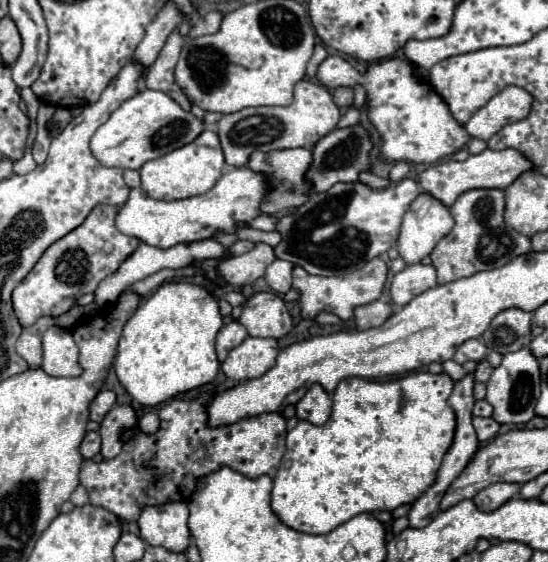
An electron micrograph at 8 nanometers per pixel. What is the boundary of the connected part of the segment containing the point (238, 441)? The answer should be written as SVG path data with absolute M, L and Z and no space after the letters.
M199 396L197 400L171 400L167 402L161 412L161 426L155 434L143 434L137 432L129 442L125 442L123 452L113 458L113 460L103 460L103 462L91 462L83 460L79 480L89 492L91 504L101 506L121 520L137 520L139 512L143 506L161 506L171 500L189 500L197 478L211 474L217 470L217 466L229 466L249 478L259 478L263 474L275 476L279 462L285 452L285 418L281 414L261 414L257 418L247 418L241 422L235 422L231 426L219 426L219 428L209 428L207 426L207 414L205 414L205 404L209 396Z

